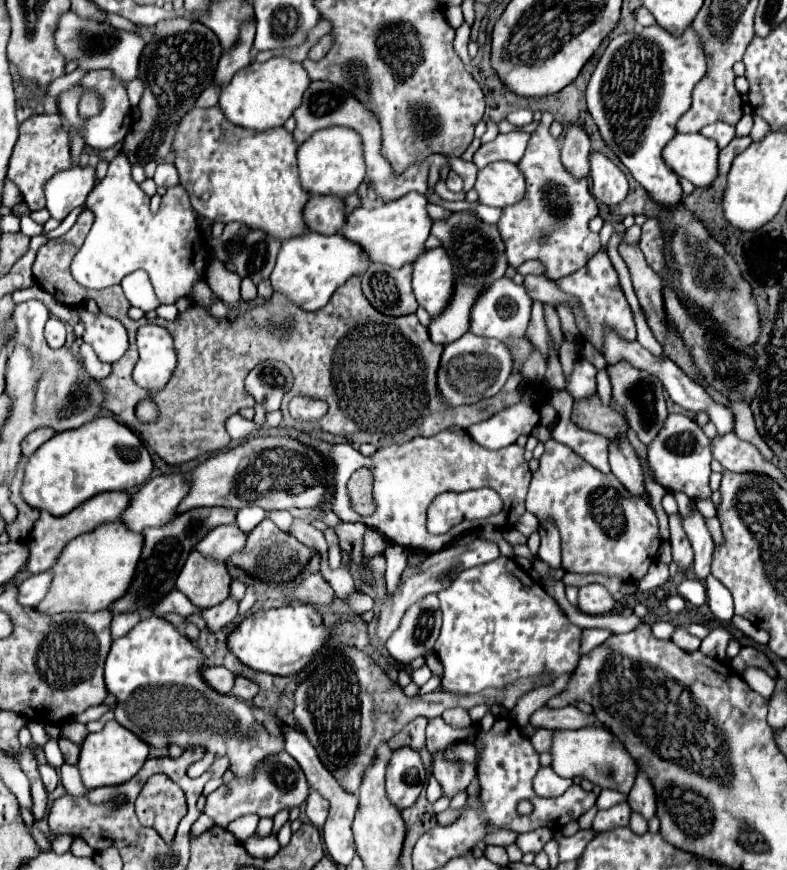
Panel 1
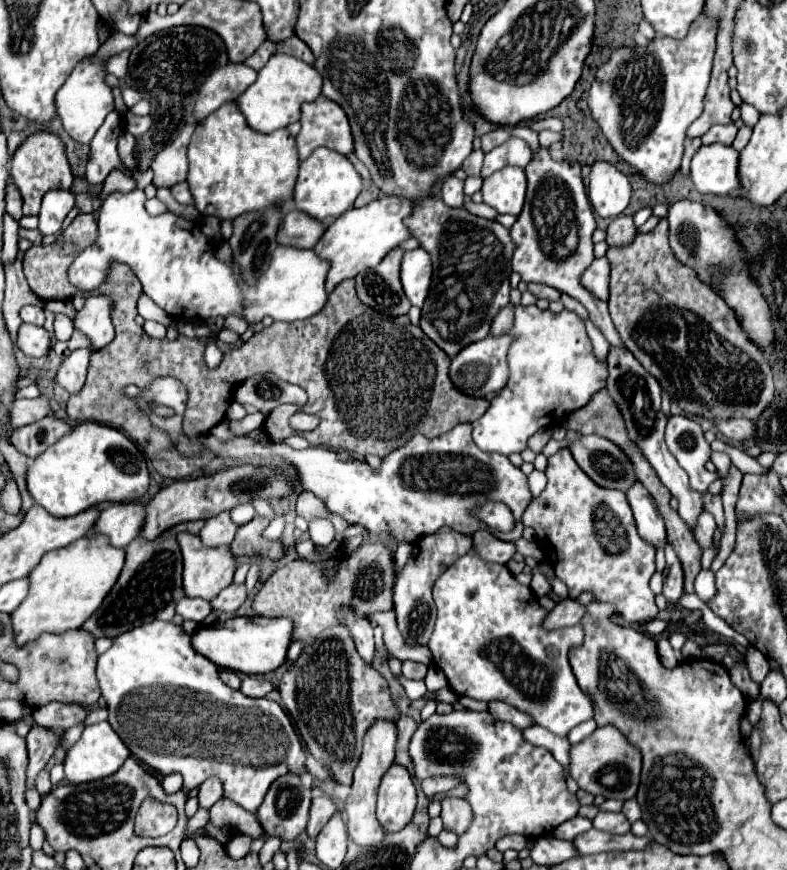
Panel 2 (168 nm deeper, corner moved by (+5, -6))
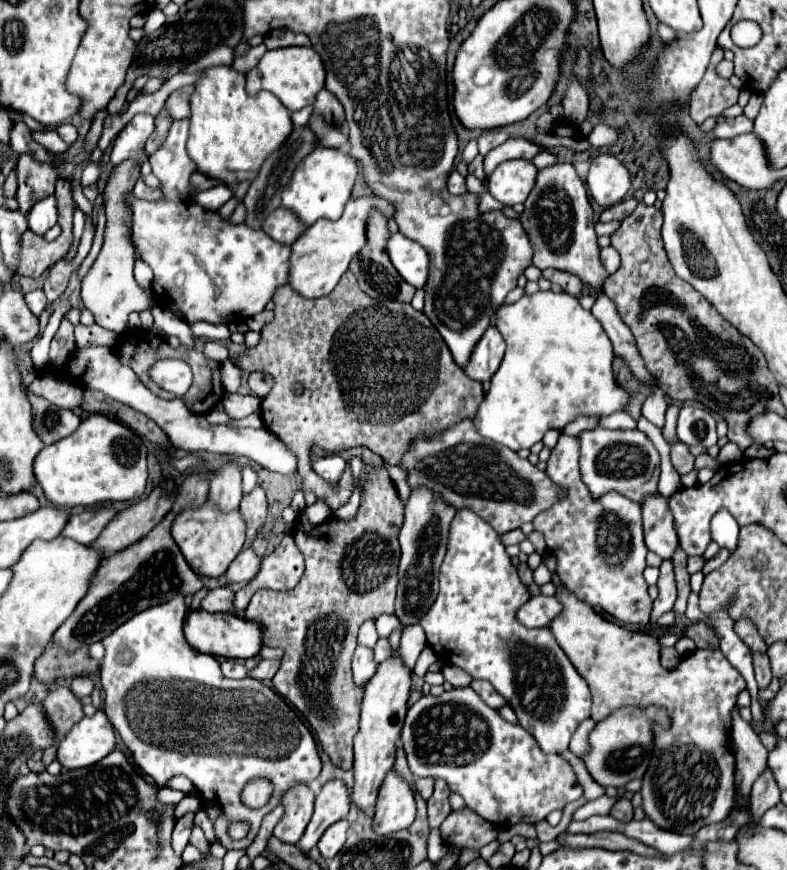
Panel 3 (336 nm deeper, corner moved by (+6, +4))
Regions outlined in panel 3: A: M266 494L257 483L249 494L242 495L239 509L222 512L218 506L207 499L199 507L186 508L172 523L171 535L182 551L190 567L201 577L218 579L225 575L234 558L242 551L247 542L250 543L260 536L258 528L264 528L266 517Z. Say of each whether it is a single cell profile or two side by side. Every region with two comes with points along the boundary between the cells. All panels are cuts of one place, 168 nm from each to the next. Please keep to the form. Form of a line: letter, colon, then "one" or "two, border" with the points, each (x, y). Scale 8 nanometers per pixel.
A: two, border (239, 509), (246, 526), (244, 532), (246, 542)

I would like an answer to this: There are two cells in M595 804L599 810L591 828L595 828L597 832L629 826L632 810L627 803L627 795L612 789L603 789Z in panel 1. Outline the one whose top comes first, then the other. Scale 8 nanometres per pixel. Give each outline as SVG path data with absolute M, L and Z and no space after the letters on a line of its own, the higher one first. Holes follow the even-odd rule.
M603 789L598 795L595 804L599 810L604 810L625 801L627 801L627 795L612 789Z
M627 801L619 802L610 808L598 810L591 828L595 828L597 832L607 832L614 828L629 826L630 814L632 810Z

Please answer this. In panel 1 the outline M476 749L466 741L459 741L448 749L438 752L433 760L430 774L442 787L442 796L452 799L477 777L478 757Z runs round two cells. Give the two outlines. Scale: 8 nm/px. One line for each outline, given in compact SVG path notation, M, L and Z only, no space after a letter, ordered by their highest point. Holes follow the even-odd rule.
M459 741L459 743L449 746L446 759L447 761L465 763L477 767L478 757L476 751L472 744L467 744L466 741Z
M448 749L438 752L433 760L430 774L442 787L442 796L452 799L460 792L467 791L467 787L474 777L477 777L477 767L470 764L447 761Z

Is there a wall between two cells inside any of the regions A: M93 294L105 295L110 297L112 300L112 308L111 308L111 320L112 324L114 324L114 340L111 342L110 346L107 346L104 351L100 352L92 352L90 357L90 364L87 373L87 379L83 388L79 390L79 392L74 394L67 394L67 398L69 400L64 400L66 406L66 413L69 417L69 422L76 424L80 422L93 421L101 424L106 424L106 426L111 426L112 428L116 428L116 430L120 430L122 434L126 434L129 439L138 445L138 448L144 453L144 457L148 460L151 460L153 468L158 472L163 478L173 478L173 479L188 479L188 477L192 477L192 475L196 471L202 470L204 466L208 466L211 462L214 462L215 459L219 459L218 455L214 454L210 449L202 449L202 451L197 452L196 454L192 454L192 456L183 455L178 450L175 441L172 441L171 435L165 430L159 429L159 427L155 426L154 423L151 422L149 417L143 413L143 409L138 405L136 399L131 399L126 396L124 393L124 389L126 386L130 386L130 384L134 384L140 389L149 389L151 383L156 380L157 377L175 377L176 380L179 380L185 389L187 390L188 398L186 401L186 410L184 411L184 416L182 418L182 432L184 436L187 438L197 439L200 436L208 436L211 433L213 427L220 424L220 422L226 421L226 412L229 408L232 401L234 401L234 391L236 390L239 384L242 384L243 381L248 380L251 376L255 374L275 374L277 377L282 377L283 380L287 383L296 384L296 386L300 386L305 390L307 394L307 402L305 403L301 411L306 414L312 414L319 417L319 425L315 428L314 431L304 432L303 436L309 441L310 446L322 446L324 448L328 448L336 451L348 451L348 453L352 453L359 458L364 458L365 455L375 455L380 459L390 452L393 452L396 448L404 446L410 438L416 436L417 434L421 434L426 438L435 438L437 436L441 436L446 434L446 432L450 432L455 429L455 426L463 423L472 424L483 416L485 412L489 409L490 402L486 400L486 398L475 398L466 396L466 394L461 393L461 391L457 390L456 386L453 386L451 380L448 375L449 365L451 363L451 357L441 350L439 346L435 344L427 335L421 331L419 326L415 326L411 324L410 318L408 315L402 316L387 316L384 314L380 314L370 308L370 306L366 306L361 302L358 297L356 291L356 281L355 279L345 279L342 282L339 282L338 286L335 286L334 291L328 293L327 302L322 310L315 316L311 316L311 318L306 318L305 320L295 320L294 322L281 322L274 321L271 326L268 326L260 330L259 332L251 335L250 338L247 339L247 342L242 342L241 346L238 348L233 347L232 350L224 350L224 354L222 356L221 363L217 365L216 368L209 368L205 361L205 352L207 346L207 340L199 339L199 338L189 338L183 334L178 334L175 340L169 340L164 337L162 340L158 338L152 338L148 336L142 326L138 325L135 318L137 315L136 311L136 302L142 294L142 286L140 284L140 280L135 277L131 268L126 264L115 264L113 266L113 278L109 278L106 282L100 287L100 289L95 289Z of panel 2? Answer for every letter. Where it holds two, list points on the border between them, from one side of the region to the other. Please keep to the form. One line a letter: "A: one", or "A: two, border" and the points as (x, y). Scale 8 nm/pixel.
A: one

